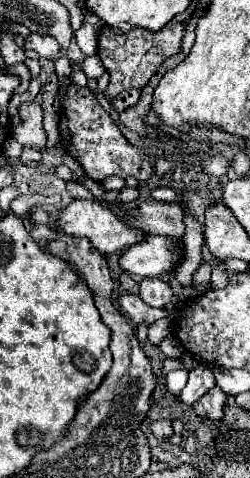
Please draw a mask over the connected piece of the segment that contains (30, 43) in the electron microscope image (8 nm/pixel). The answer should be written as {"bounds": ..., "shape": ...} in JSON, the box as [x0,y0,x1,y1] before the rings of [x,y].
{"bounds":[26,34,60,58],"shape":[[[30,34],[26,38],[26,48],[36,50],[44,58],[54,58],[60,52],[58,42],[52,36],[44,36],[44,34]]]}

